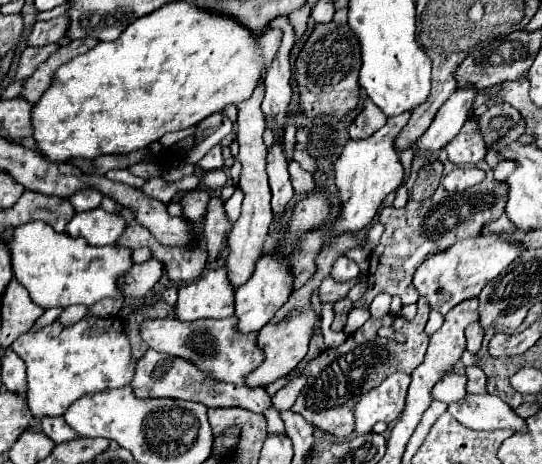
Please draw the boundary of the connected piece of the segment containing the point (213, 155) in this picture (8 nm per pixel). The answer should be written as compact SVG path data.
M211 148L205 156L199 161L199 166L203 170L215 170L223 166L223 158L221 158L221 148Z

